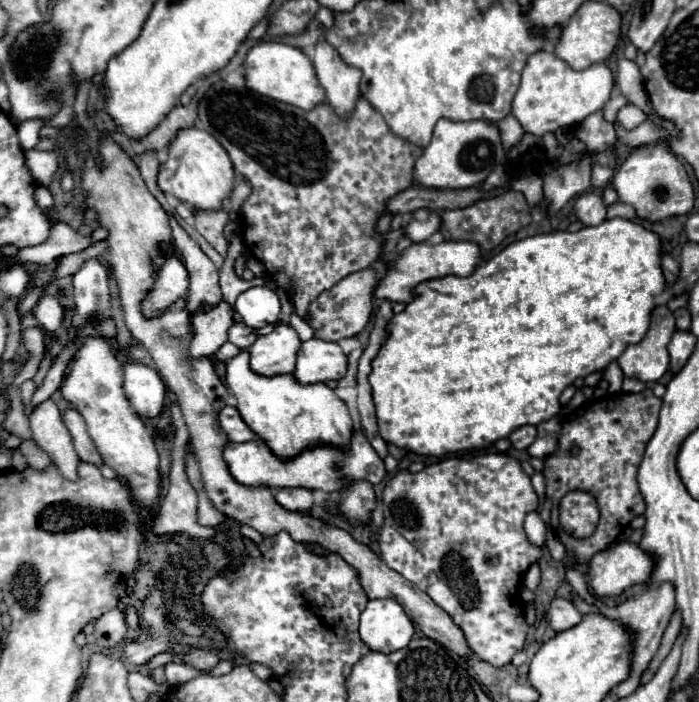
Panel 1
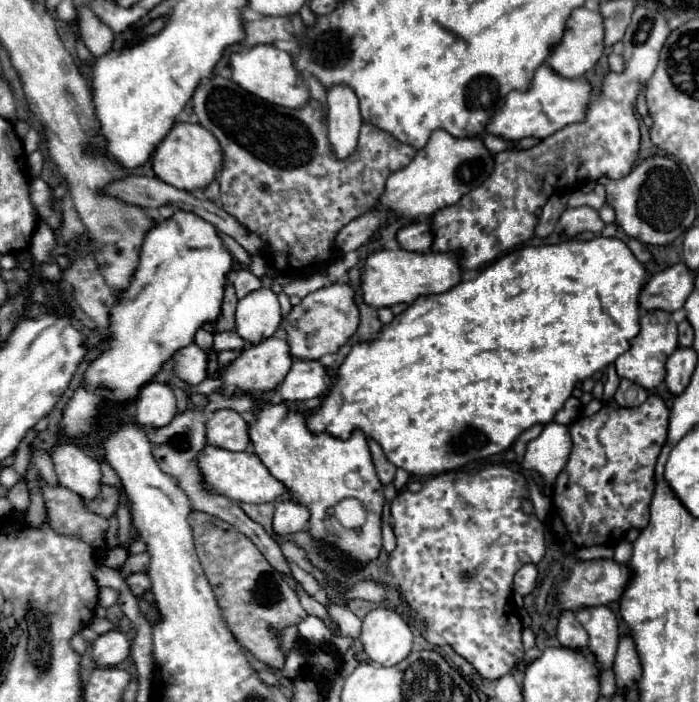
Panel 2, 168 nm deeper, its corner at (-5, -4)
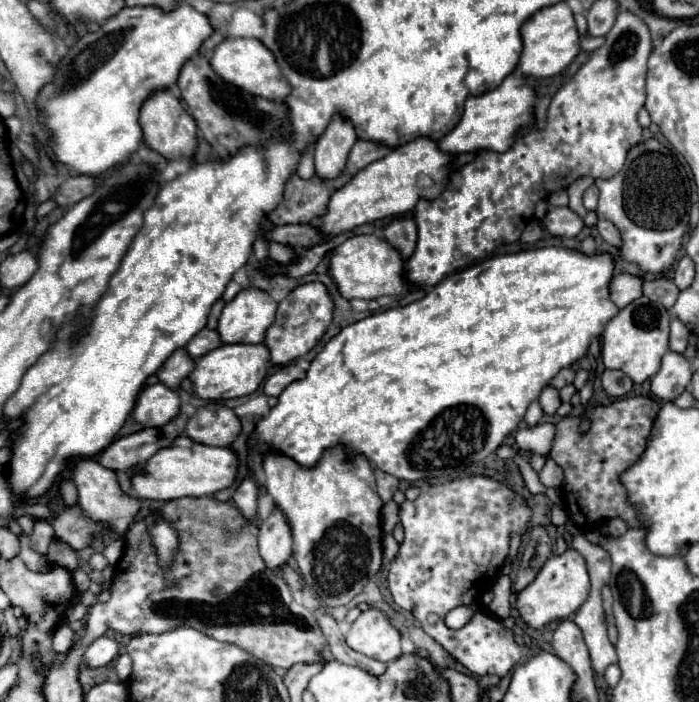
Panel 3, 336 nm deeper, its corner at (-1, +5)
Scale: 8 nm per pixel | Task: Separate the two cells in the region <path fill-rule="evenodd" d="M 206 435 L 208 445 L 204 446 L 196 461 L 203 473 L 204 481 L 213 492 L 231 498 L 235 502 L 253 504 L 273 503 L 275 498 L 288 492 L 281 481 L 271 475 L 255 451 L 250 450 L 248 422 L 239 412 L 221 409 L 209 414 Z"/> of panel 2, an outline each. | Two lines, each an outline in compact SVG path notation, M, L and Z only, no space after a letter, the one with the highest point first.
M216 410L209 414L206 423L208 444L232 452L248 451L251 443L248 422L235 410Z
M208 444L204 446L199 457L196 459L203 479L207 485L213 489L213 492L231 498L235 502L261 504L268 503L283 496L288 489L284 487L280 480L274 478L269 469L263 465L259 456L253 449L241 452L232 452L231 450L219 449L219 446Z

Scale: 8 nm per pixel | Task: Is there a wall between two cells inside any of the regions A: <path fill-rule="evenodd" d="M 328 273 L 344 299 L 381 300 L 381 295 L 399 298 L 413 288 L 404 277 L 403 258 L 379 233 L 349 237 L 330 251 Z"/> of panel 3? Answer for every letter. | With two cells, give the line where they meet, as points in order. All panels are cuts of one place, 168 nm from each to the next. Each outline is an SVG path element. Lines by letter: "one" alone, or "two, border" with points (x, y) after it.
A: one

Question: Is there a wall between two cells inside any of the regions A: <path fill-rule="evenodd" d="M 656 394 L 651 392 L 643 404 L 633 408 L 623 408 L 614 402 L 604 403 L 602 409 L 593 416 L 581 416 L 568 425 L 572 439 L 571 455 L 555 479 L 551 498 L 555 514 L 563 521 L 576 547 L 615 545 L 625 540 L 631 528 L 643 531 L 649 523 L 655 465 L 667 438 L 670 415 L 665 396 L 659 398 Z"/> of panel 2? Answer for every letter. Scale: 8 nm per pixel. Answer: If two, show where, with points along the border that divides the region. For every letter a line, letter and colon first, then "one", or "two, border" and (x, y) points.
A: one

